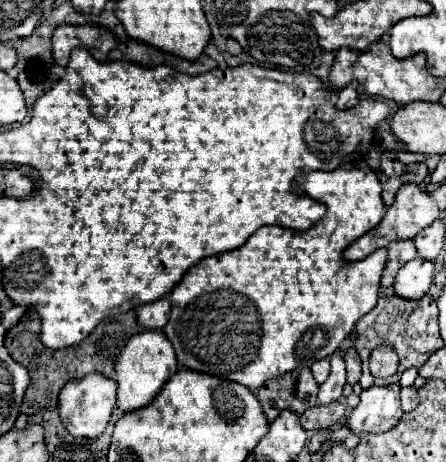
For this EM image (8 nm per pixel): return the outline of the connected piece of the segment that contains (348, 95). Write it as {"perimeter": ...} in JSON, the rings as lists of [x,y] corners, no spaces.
{"perimeter":[[[348,84],[344,90],[340,90],[338,94],[338,108],[354,108],[358,104],[358,92],[354,88],[354,84]]]}

